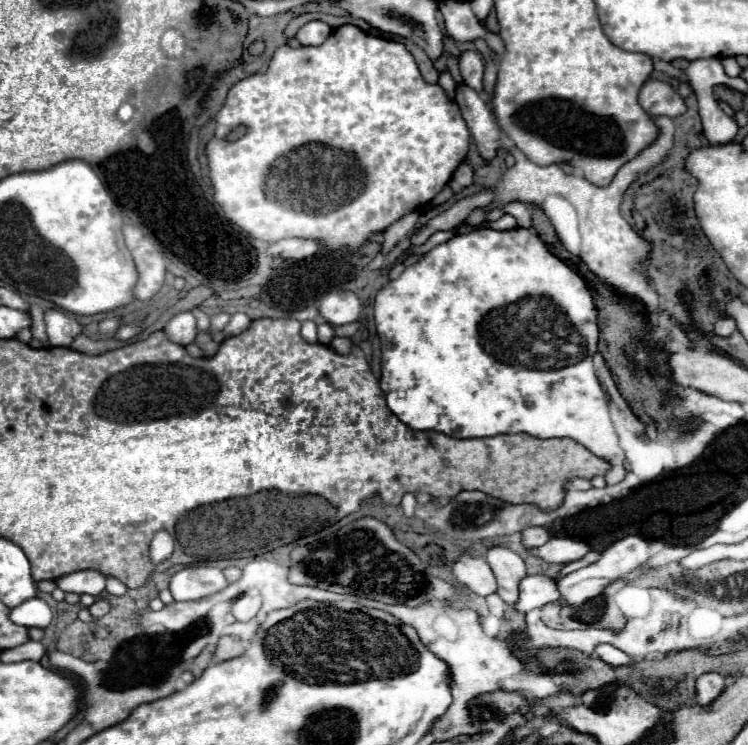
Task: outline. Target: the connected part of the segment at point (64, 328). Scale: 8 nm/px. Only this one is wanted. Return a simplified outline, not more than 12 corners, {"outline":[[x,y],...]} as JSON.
{"outline":[[60,309],[46,311],[48,341],[70,347],[80,325]]}

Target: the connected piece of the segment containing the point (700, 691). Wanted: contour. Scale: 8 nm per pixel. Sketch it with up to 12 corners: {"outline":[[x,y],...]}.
{"outline":[[720,673],[696,679],[696,701],[708,705],[726,687]]}

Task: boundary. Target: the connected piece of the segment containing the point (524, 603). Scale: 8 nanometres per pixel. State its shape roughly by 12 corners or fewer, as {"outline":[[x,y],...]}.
{"outline":[[528,575],[518,585],[516,611],[556,603],[554,579]]}

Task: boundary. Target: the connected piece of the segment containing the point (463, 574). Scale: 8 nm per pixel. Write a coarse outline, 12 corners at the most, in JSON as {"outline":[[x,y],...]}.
{"outline":[[460,555],[452,575],[472,593],[496,593],[496,579],[482,557]]}

